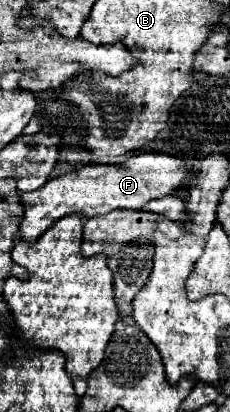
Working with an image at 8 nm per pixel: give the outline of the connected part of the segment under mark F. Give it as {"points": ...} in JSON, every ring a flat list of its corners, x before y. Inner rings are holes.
{"points":[[134,154,120,164,92,164,76,172,48,180,42,188,20,194,24,214,20,220,20,238,26,242,38,240,56,220,80,214,92,218,98,214,108,214,112,210,138,210,154,198,164,198,172,194,186,176,184,158,168,154]]}

